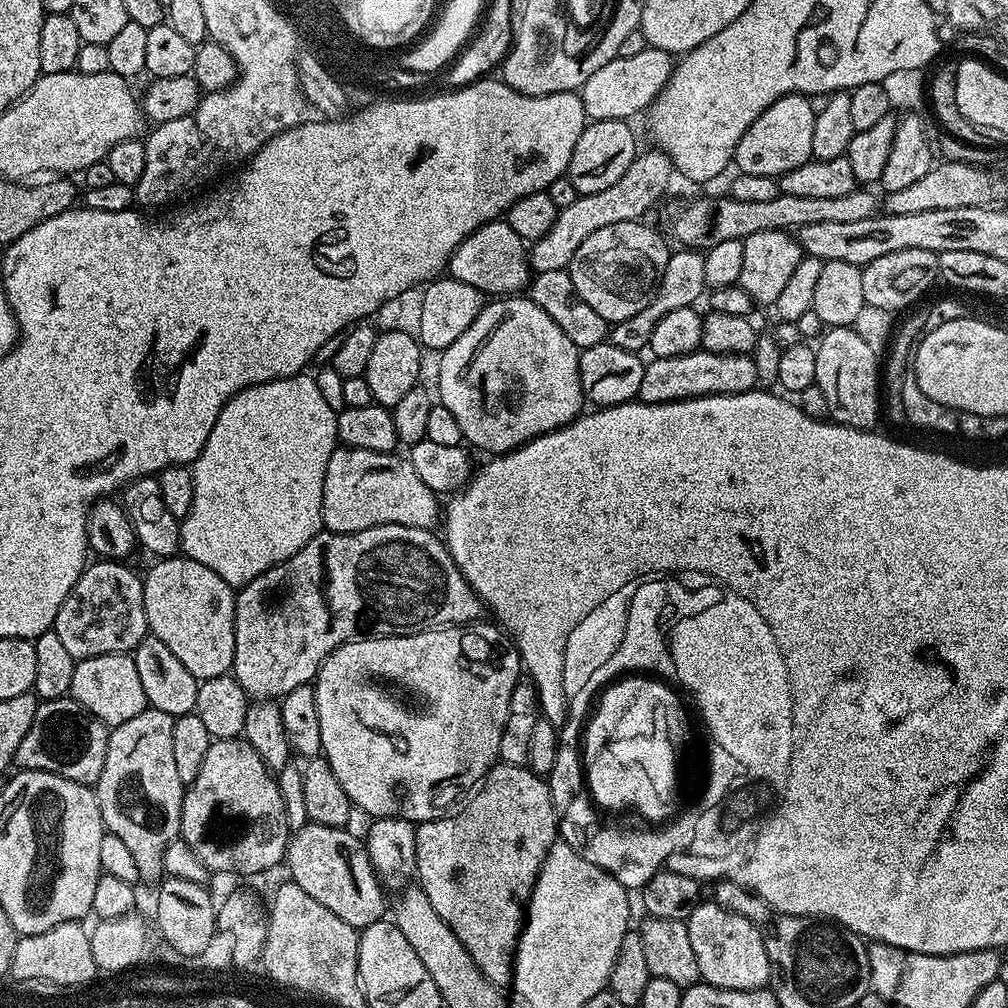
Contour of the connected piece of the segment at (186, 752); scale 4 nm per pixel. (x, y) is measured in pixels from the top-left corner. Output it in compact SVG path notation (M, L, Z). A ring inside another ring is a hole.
M151 706L138 714L138 718L130 718L130 722L117 724L109 731L106 760L102 762L102 774L94 785L96 801L107 835L117 836L129 848L141 881L159 881L164 876L164 847L179 837L186 786L194 782L212 741L202 718L189 714L174 719L170 714Z

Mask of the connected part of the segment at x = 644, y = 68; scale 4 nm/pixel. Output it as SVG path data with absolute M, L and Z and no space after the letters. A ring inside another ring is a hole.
M651 46L644 48L642 54L619 55L606 62L606 66L598 66L598 70L594 70L594 74L590 74L590 78L586 78L586 82L578 90L585 117L589 121L628 120L640 111L643 113L651 109L656 96L671 78L673 67L673 53Z

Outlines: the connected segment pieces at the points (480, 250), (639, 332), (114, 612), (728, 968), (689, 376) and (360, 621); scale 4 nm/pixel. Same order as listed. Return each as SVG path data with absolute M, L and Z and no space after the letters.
M497 218L488 221L474 234L470 234L454 250L452 257L448 259L447 275L458 282L466 282L466 286L474 286L479 292L483 292L492 298L504 298L509 294L516 294L519 290L527 289L530 283L529 249L526 242L510 227L507 219Z
M681 247L680 252L673 251L666 262L666 270L662 270L660 285L652 293L652 300L645 308L638 310L634 318L626 318L622 322L611 325L610 342L627 352L643 353L648 348L650 334L654 334L654 326L671 314L673 310L693 307L696 299L706 292L706 266L704 265L704 252L690 248Z
M100 558L95 562L85 567L70 594L66 594L66 602L62 602L54 625L66 651L77 661L102 654L131 653L149 635L143 579L119 560Z
M715 902L697 903L688 915L687 926L694 958L698 958L700 979L705 984L726 990L754 990L771 981L770 962L766 954L764 937L744 916L726 910Z
M697 350L674 358L661 356L644 365L639 399L646 404L665 404L671 400L688 400L692 396L714 396L721 392L750 392L757 387L755 362L748 354L728 355Z
M379 524L366 530L357 532L329 532L322 530L298 554L294 554L281 564L275 564L270 570L258 574L250 583L243 585L236 592L236 609L234 610L234 662L231 675L236 677L242 690L253 701L276 700L282 698L294 686L312 684L316 678L316 672L322 666L322 662L338 646L348 644L351 640L361 636L409 636L415 632L425 632L431 628L447 628L457 624L470 624L481 619L485 615L486 605L477 592L466 582L462 570L454 562L454 558L448 552L448 546L435 531L427 528L411 528L410 526L398 526L397 524Z

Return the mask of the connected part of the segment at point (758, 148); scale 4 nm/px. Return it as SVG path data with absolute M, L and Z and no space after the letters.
M802 95L783 96L778 98L742 134L734 157L735 167L746 175L762 175L769 178L785 176L794 166L802 166L812 159L814 146L814 122L816 111L810 106L808 97Z

